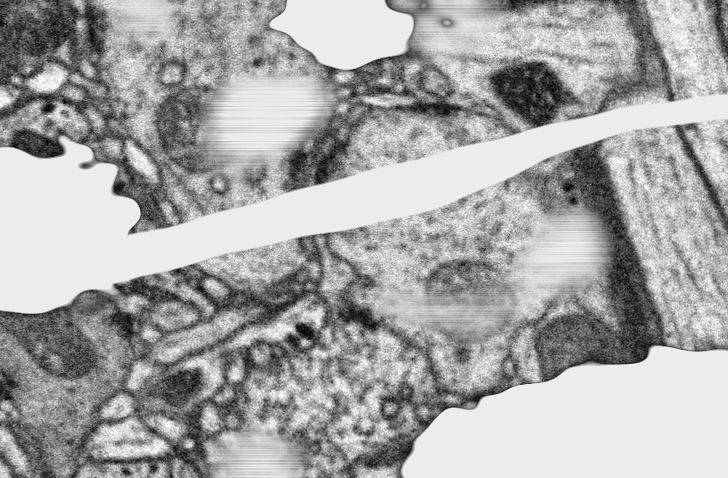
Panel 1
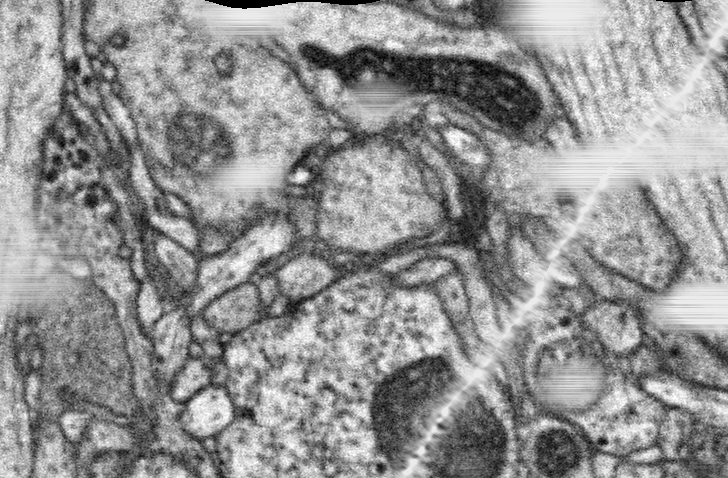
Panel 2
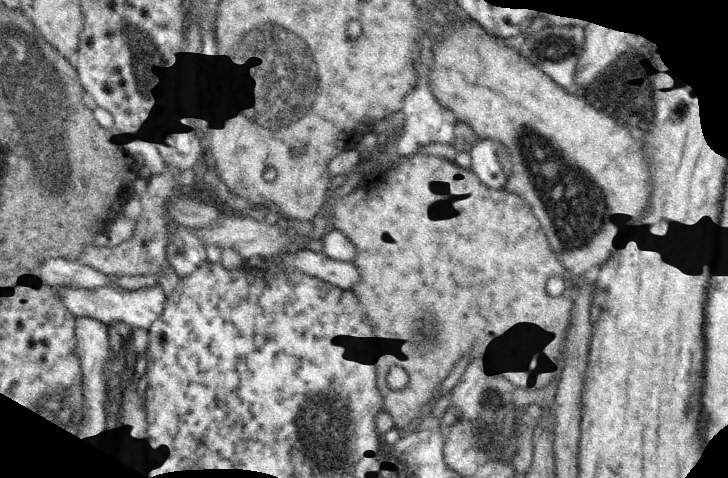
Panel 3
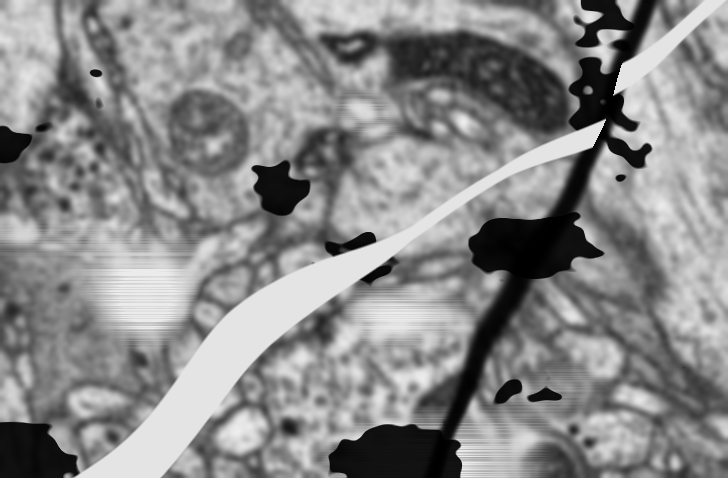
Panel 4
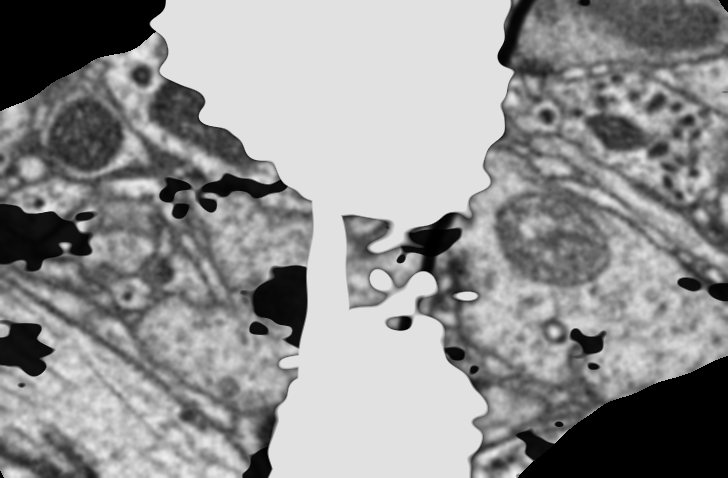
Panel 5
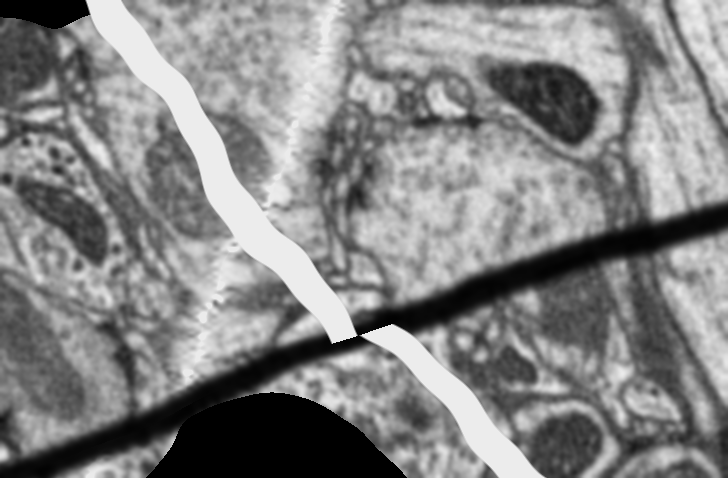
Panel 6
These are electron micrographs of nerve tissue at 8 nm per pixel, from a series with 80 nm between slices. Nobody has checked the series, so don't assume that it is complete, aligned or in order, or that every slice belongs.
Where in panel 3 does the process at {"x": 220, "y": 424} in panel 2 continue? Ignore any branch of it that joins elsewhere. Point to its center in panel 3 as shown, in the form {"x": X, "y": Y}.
{"x": 140, "y": 309}

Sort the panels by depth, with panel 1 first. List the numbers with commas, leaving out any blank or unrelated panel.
1, 6, 3, 5, 4, 2

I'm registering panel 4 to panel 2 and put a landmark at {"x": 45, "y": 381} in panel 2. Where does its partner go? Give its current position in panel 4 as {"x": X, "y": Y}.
{"x": 42, "y": 352}

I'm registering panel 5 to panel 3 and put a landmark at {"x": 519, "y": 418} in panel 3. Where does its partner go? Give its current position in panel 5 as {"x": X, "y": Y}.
{"x": 131, "y": 286}

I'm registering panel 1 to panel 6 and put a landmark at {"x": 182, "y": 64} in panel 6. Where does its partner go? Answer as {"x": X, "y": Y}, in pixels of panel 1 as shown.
{"x": 168, "y": 42}

